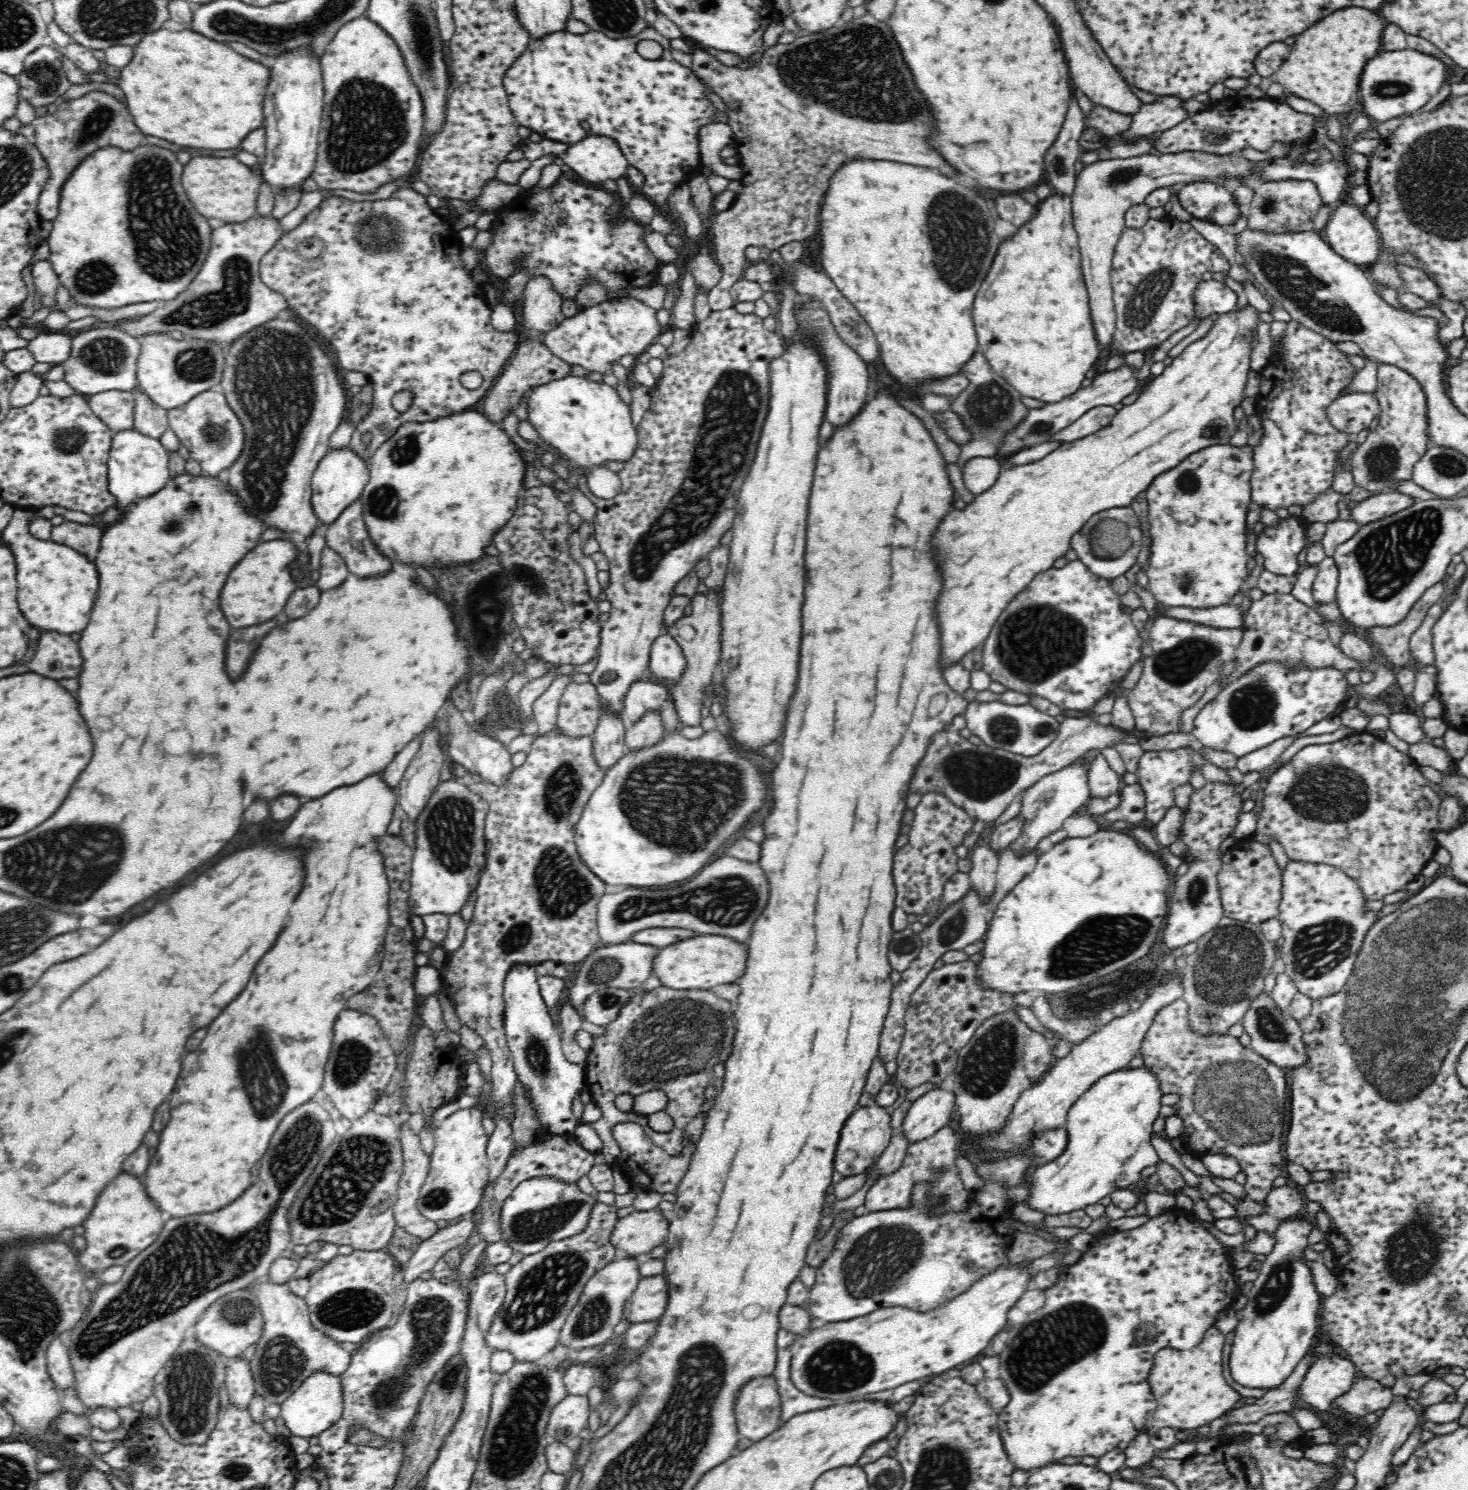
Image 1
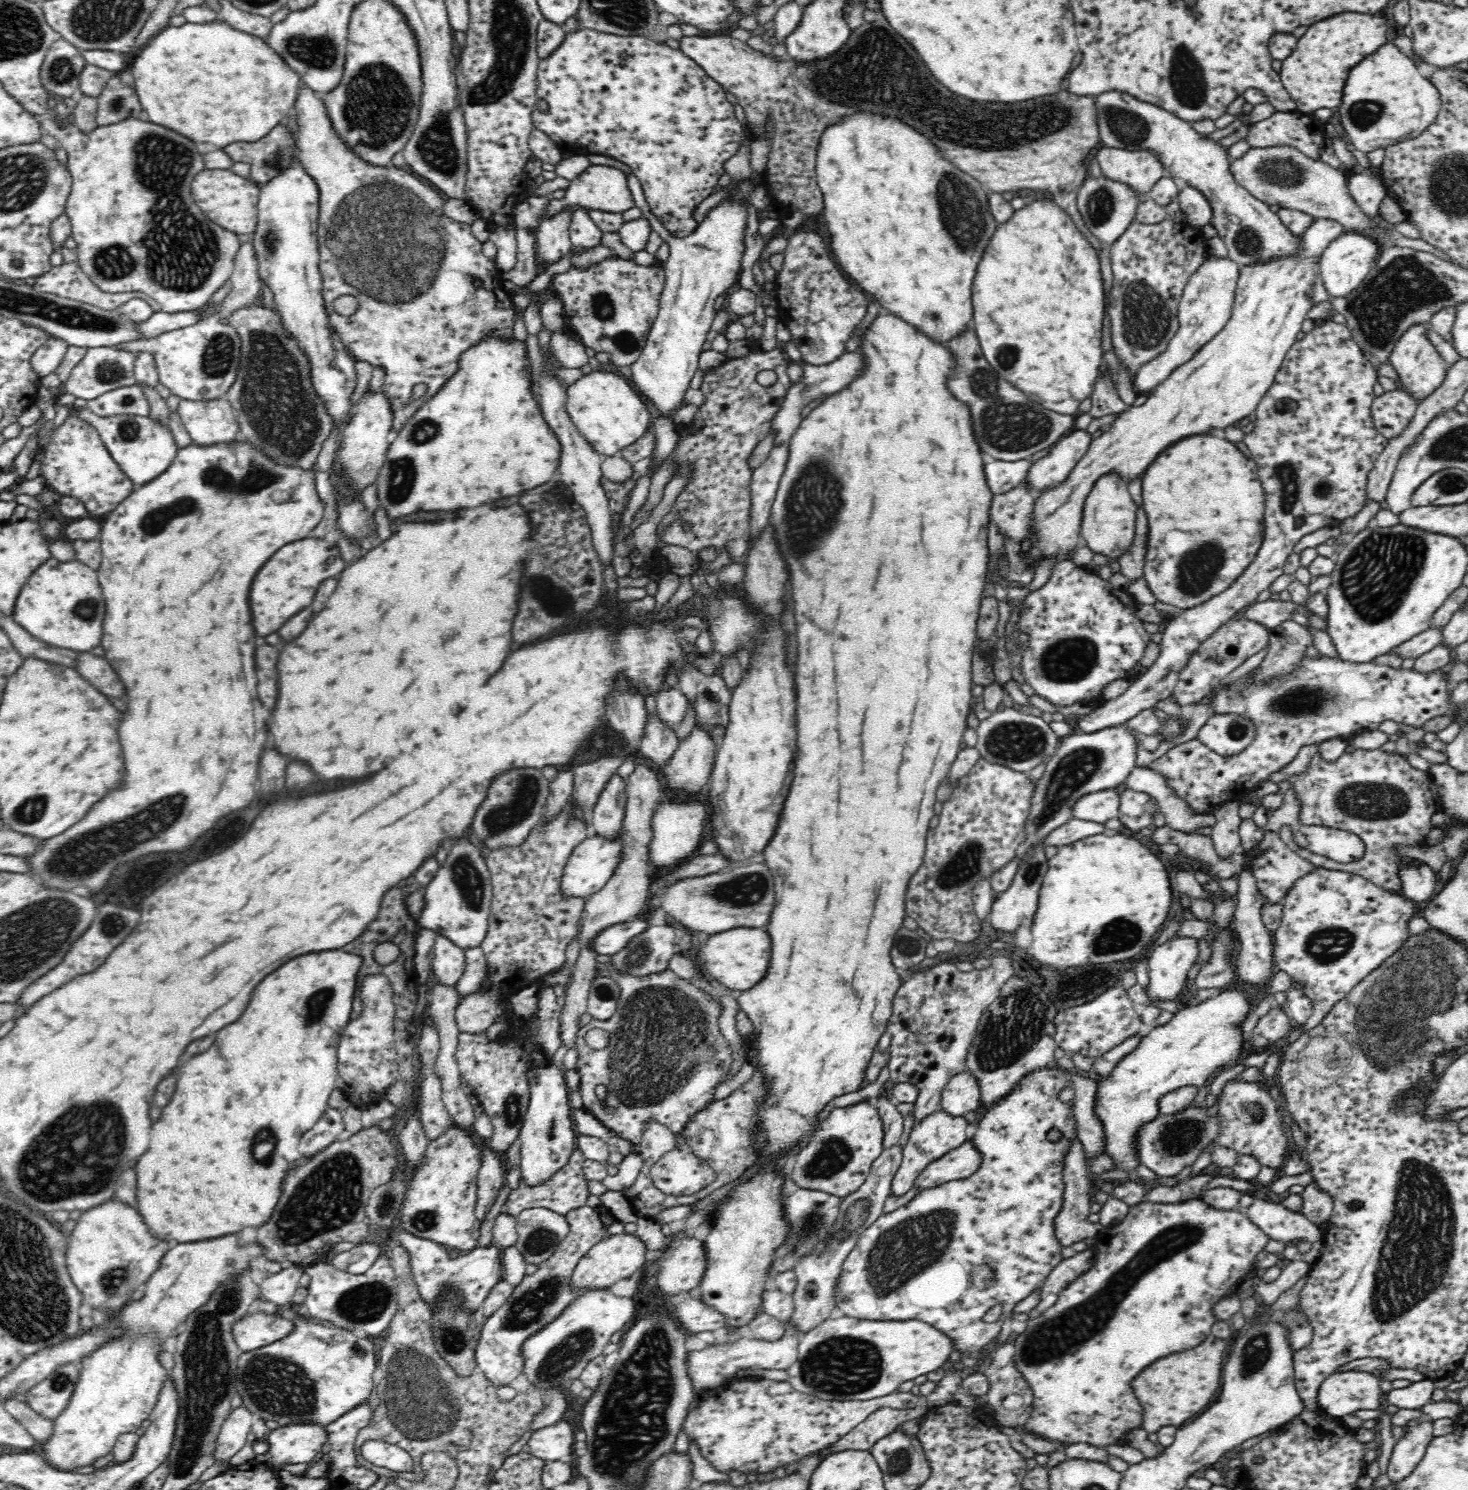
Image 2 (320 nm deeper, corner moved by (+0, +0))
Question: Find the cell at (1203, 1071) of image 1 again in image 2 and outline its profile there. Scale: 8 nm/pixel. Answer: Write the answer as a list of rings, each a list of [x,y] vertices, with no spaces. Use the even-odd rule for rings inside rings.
[[[1238,1080],[1228,1081],[1224,1086],[1222,1098],[1218,1102],[1218,1117],[1222,1121],[1222,1134],[1215,1140],[1215,1146],[1226,1146],[1232,1148],[1238,1155],[1251,1155],[1256,1157],[1260,1165],[1279,1169],[1285,1161],[1284,1154],[1288,1146],[1288,1136],[1282,1126],[1282,1112],[1278,1112],[1277,1104],[1269,1094],[1269,1088],[1265,1081],[1243,1082]]]

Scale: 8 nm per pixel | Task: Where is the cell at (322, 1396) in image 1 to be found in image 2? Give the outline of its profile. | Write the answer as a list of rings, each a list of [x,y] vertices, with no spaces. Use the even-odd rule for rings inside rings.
[[[289,1424],[268,1432],[266,1442],[269,1448],[266,1453],[256,1455],[255,1459],[277,1472],[291,1464],[310,1466],[326,1441],[326,1429],[322,1425]]]

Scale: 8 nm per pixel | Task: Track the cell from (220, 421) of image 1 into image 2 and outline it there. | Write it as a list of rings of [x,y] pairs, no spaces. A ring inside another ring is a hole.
[[[180,400],[178,414],[196,444],[210,446],[232,442],[240,436],[241,428],[229,402],[216,400]]]

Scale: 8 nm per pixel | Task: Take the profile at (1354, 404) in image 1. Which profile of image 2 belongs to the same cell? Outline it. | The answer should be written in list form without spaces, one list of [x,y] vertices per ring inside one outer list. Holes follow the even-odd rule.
[[[1403,388],[1383,392],[1376,397],[1371,408],[1375,428],[1387,439],[1401,437],[1411,425],[1420,404],[1422,401],[1414,399]]]

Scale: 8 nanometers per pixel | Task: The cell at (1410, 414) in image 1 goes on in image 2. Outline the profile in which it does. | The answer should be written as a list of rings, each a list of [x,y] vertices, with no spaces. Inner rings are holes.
[[[1430,321],[1406,328],[1406,332],[1397,340],[1394,350],[1390,353],[1389,362],[1397,370],[1401,388],[1418,401],[1426,399],[1444,382],[1449,369],[1444,358],[1439,355],[1438,350],[1427,337],[1430,330],[1433,330]]]

